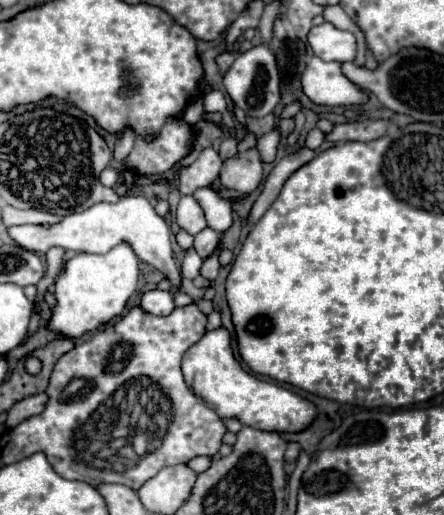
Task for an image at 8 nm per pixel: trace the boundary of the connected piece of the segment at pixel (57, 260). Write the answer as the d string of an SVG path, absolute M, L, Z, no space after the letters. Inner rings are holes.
M50 248L48 252L46 252L46 264L48 264L48 270L46 270L46 276L38 282L38 296L36 296L36 300L34 300L34 306L42 300L42 294L48 290L48 286L52 286L54 284L54 280L56 280L56 276L58 276L58 272L60 272L60 268L62 268L62 264L64 264L64 254L66 254L66 250L64 248Z

